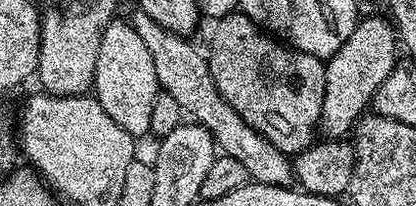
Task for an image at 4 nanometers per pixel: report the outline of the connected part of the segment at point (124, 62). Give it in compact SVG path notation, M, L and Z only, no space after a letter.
M117 17L110 25L106 25L106 33L102 33L102 45L98 45L98 65L94 80L94 98L110 113L111 119L118 121L126 133L134 137L147 136L150 132L150 112L154 110L156 96L161 94L158 77L155 76L153 58L146 49L145 42L136 34L131 24Z

